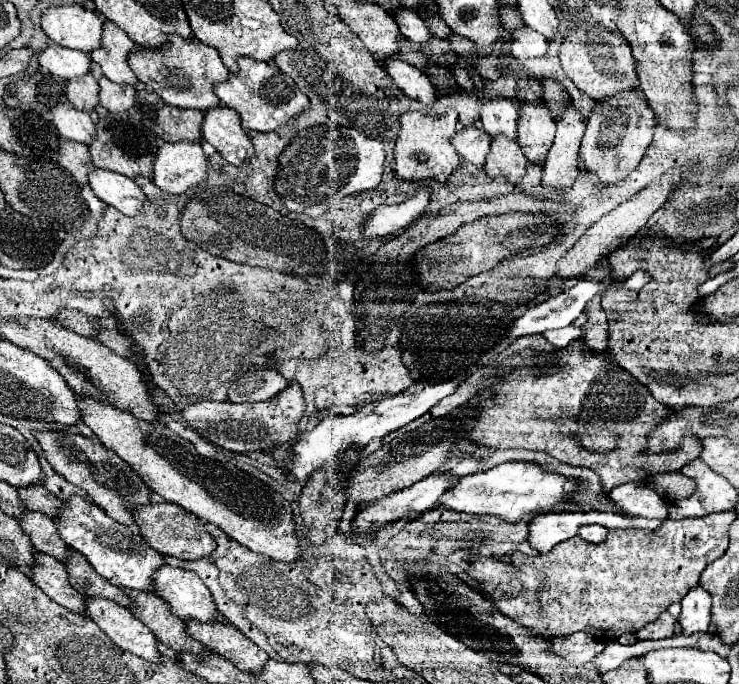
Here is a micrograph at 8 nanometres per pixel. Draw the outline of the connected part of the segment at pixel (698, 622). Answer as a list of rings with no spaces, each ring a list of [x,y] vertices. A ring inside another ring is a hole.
[[[694,587],[690,589],[682,603],[682,613],[680,613],[680,625],[682,625],[682,633],[690,635],[696,631],[708,631],[710,625],[710,607],[712,607],[712,599],[710,595],[706,595],[704,587]]]

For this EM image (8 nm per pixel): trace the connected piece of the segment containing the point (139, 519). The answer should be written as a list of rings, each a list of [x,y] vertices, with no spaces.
[[[152,503],[146,507],[138,507],[134,511],[134,519],[140,527],[142,537],[162,555],[174,555],[178,559],[196,561],[202,557],[210,557],[216,551],[214,537],[206,531],[206,527],[186,509],[180,509],[174,503]]]

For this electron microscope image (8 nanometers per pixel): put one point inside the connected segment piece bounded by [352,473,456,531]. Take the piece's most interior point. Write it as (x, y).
(424, 495)

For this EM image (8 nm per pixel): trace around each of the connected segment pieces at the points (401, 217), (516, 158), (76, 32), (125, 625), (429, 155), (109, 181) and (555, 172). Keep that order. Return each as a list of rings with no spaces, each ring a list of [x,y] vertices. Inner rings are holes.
[[[420,189],[416,195],[412,195],[400,205],[378,207],[376,213],[364,225],[366,237],[388,237],[404,231],[424,211],[428,199],[430,199],[428,189]]]
[[[496,135],[492,139],[492,147],[490,147],[484,171],[490,179],[506,177],[506,181],[512,185],[520,183],[520,179],[526,173],[526,161],[516,139]]]
[[[78,5],[50,7],[42,17],[42,29],[62,47],[92,53],[102,43],[104,19]]]
[[[92,597],[88,599],[88,615],[120,649],[152,663],[164,663],[156,647],[156,635],[152,635],[152,631],[148,631],[148,627],[144,627],[130,609],[108,599]]]
[[[454,109],[446,111],[440,117],[430,117],[422,111],[408,111],[400,119],[402,129],[394,147],[396,177],[402,181],[448,181],[454,171],[460,167],[456,149],[452,147],[452,135],[456,133],[458,115]]]
[[[94,169],[88,175],[88,181],[90,181],[90,189],[104,203],[108,203],[110,207],[116,207],[124,215],[136,217],[146,203],[146,195],[136,185],[136,181],[120,173],[106,171],[106,169]]]
[[[569,105],[556,121],[556,139],[544,163],[542,187],[558,193],[568,193],[576,181],[579,169],[580,144],[584,135],[584,121],[577,108]]]

